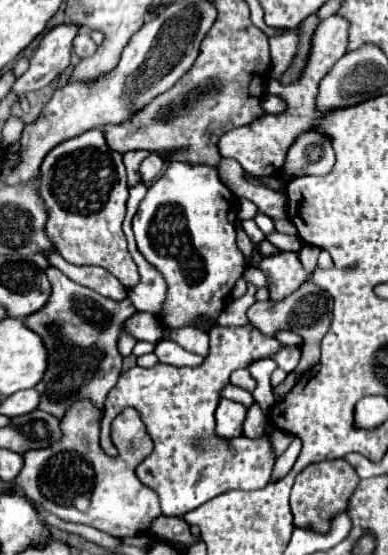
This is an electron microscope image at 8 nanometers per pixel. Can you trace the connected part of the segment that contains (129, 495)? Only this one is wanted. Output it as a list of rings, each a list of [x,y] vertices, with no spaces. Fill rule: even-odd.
[[[90,401],[72,405],[62,419],[62,441],[46,449],[24,453],[26,463],[16,477],[16,485],[28,499],[40,503],[46,511],[64,521],[84,523],[118,539],[146,533],[150,521],[160,517],[162,511],[158,495],[136,477],[136,465],[150,455],[154,443],[146,433],[146,425],[142,425],[139,412],[126,408],[112,423],[111,438],[118,449],[118,457],[110,457],[100,447],[100,419],[102,411]]]

